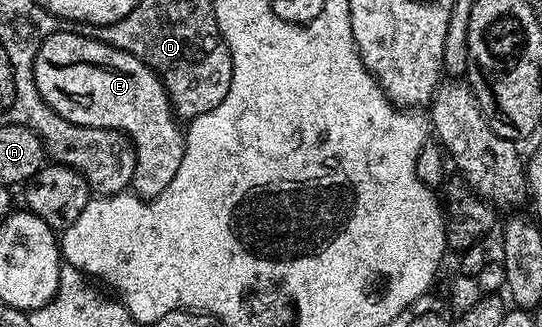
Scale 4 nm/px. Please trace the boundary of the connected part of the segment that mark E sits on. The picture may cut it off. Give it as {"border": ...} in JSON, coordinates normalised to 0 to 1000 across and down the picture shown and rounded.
{"border":[[[109,86],[74,135],[63,174],[63,254],[74,294],[118,367],[142,385],[162,391],[192,391],[194,398],[220,398],[247,440],[251,514],[244,560],[245,590],[258,606],[282,612],[293,606],[317,563],[325,526],[336,498],[343,462],[343,425],[338,388],[321,346],[314,291],[308,287],[297,239],[277,205],[258,187],[249,165],[229,159],[197,128],[155,110],[148,98],[137,104],[120,86]]]}

